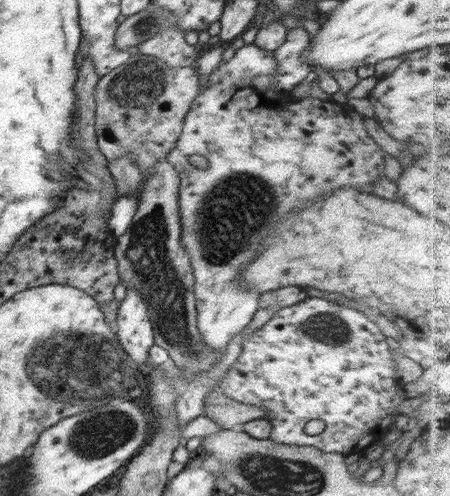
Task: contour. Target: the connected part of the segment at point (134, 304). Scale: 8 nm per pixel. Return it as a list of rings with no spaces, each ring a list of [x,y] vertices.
[[[132,287],[117,312],[116,335],[122,348],[132,358],[133,365],[144,364],[149,359],[148,350],[155,344],[147,299]]]

